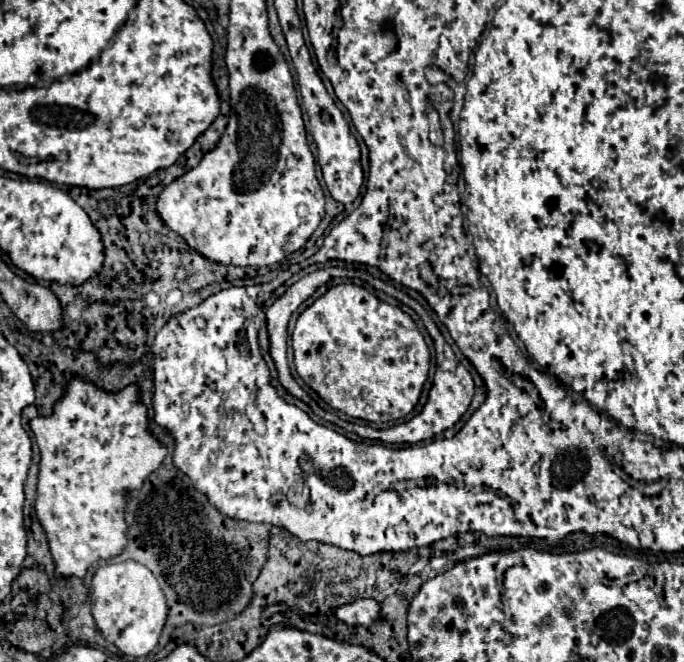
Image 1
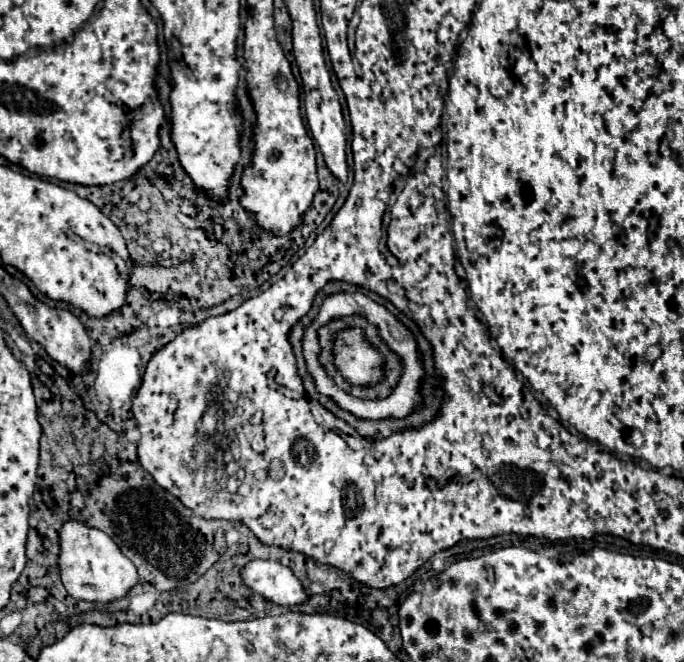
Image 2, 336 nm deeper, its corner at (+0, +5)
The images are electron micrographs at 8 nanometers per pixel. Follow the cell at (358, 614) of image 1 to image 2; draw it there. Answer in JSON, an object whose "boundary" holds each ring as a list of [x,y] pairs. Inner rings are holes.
{"boundary":[[[254,559],[240,569],[240,579],[248,589],[278,605],[294,607],[308,599],[296,575],[276,561]]]}

